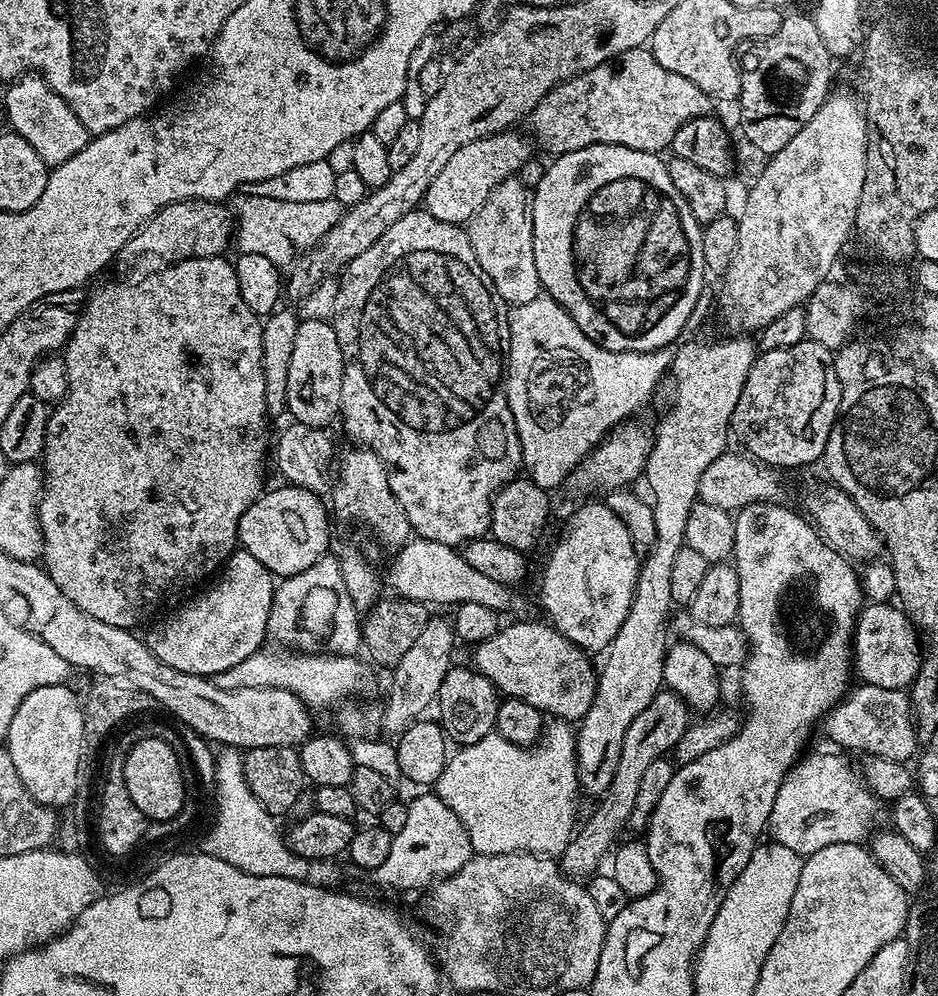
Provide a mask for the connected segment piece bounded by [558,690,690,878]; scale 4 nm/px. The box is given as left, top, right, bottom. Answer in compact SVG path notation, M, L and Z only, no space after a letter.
M661 690L654 698L654 702L650 702L650 706L646 706L646 710L642 710L642 714L634 718L634 722L630 722L630 727L626 729L626 738L622 738L622 755L618 757L614 779L603 796L595 801L596 809L589 814L588 821L580 833L565 846L564 853L563 848L559 853L558 863L567 875L584 878L595 873L599 869L596 867L603 862L604 855L606 860L613 851L614 845L621 839L620 831L625 831L628 825L628 818L638 798L638 786L642 786L642 777L646 774L650 762L661 759L675 749L676 743L684 737L688 729L690 723L688 715L690 715L688 704L677 692Z

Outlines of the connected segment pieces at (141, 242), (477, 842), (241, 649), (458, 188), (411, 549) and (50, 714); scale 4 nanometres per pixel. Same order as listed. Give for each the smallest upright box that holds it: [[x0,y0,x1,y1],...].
[[120,200,234,265],[434,719,580,856],[150,550,277,677],[422,130,533,225],[390,537,538,622],[6,683,84,810]]

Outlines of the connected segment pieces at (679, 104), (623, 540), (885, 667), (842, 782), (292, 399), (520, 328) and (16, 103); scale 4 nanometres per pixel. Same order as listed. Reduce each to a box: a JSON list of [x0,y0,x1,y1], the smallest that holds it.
[[526,47,713,157],[539,502,636,652],[854,602,922,689],[768,752,882,858],[286,319,344,429],[506,294,674,490],[4,74,90,169]]

